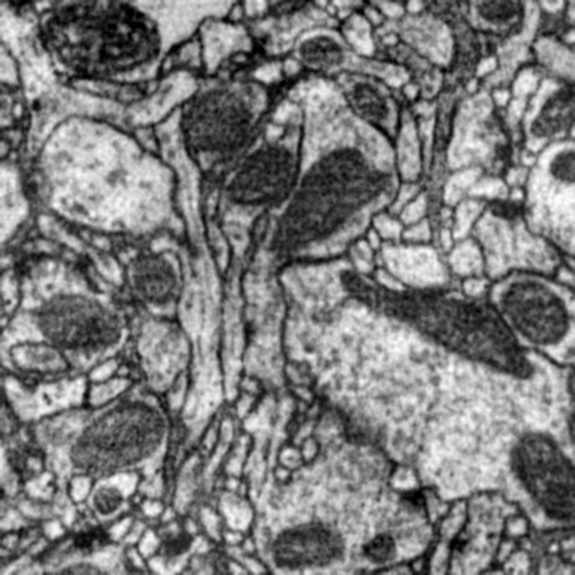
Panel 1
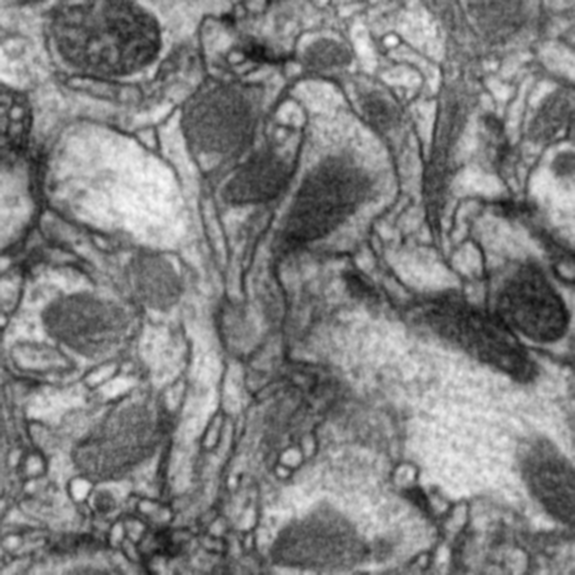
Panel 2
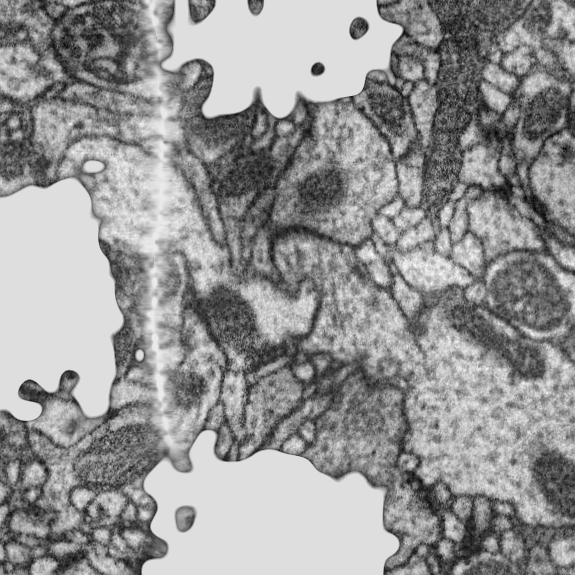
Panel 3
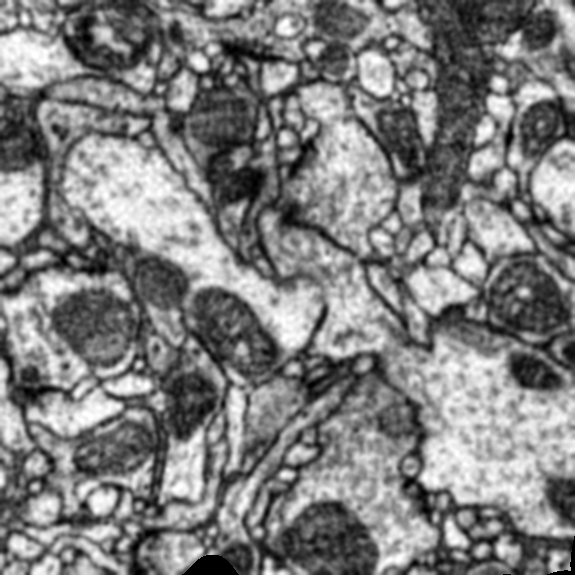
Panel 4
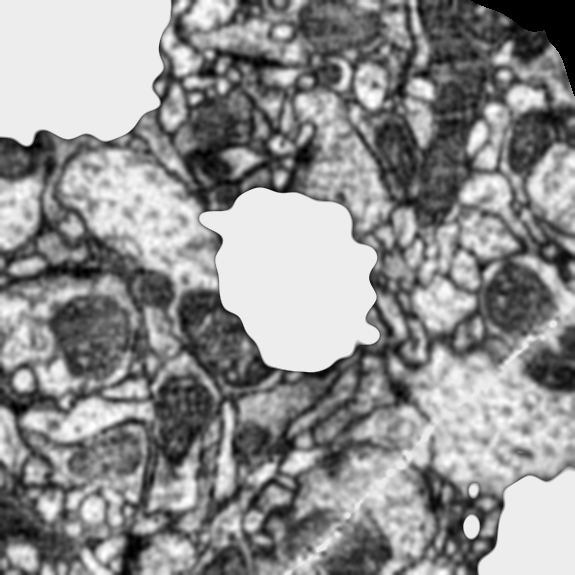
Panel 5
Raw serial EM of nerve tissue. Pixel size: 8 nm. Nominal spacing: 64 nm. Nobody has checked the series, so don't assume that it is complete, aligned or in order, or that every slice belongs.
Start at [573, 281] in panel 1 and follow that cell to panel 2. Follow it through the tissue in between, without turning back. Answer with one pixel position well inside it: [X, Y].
[567, 270]

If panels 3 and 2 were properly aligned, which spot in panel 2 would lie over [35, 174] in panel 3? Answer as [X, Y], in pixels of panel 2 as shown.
[35, 165]

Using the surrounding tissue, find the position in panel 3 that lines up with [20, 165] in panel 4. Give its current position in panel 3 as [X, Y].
[20, 174]

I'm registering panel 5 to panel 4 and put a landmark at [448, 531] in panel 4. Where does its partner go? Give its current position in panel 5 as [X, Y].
[455, 525]

